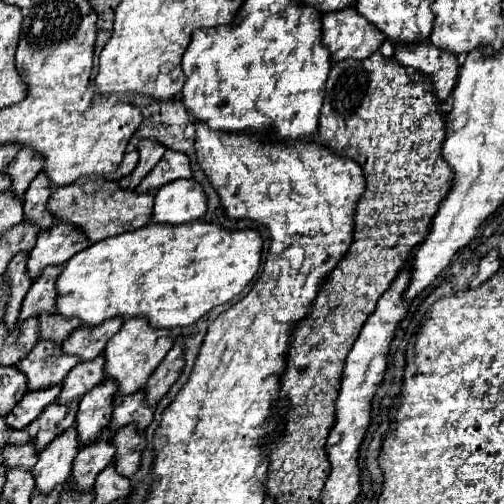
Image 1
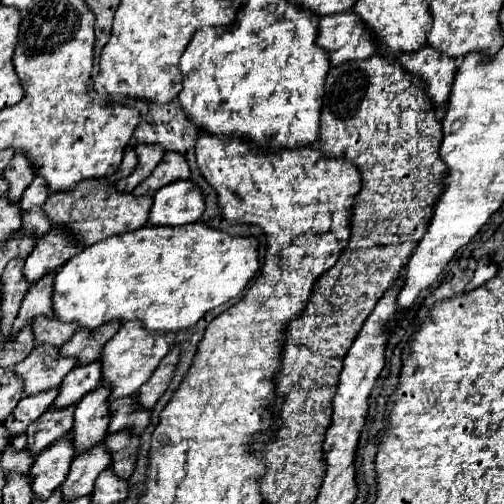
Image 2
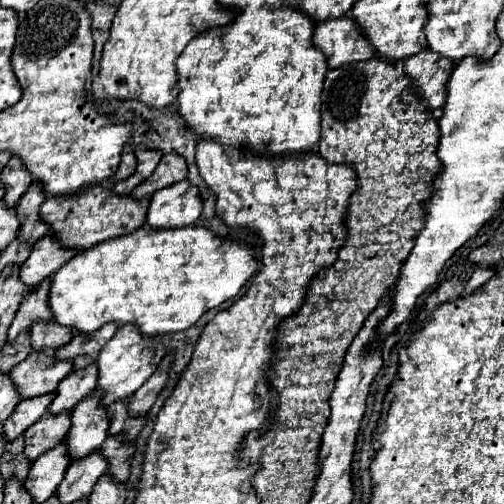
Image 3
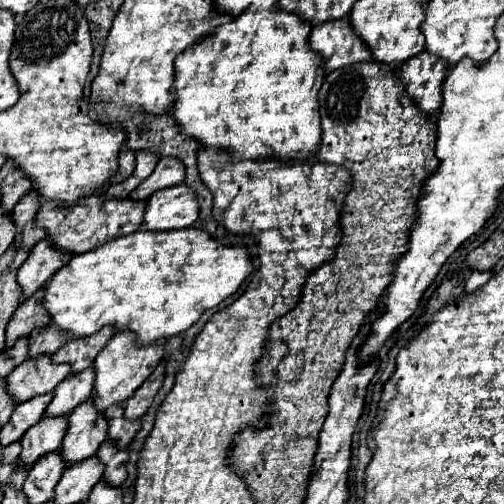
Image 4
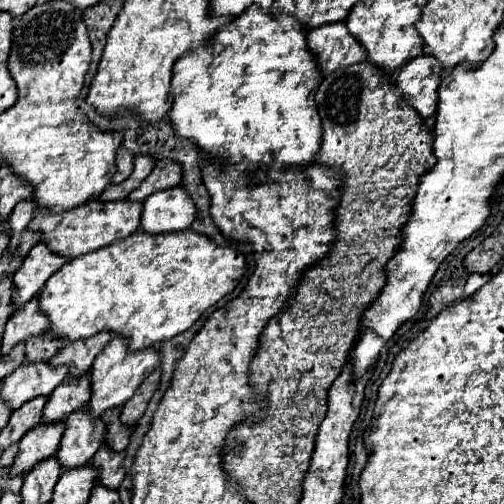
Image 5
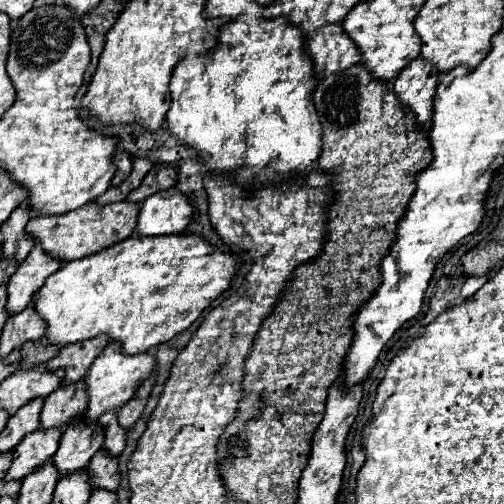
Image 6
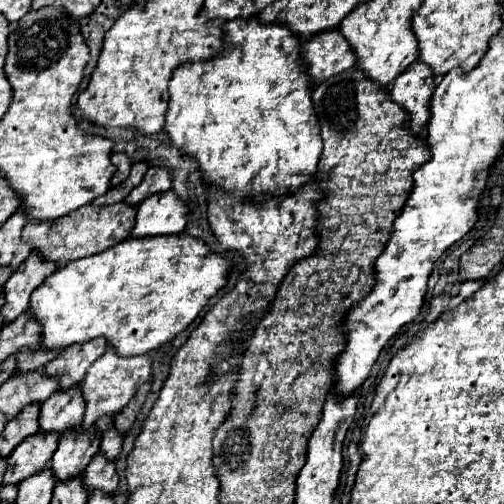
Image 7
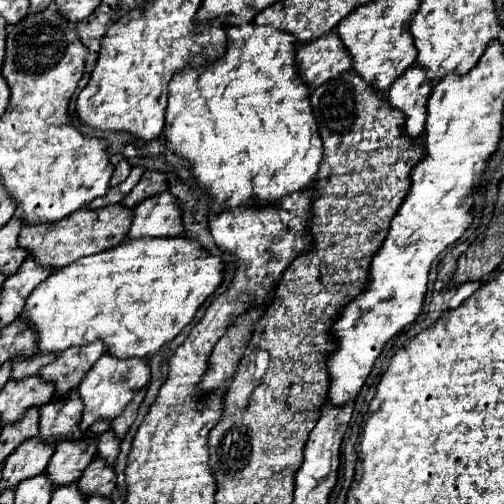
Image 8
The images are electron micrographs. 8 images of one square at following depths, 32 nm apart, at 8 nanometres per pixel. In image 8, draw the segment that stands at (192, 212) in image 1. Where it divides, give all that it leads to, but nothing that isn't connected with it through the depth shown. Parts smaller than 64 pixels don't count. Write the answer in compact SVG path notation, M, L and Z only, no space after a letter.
M170 192L150 196L134 208L134 222L128 238L180 236L184 230L182 208Z

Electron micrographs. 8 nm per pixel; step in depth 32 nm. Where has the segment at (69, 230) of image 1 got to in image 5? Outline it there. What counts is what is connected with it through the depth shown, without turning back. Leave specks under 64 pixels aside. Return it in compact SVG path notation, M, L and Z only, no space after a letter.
M36 244L14 274L14 308L20 308L34 294L38 294L44 288L46 280L66 262L68 260L64 260L64 256L52 256L44 244Z

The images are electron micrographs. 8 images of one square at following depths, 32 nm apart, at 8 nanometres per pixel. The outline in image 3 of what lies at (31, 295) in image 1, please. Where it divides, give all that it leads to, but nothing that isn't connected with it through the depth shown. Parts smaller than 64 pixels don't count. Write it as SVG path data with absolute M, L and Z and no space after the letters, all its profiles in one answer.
M44 280L44 284L40 284L40 288L32 292L32 296L24 296L20 310L8 330L8 342L16 340L16 336L22 330L28 330L36 320L52 320L52 312L48 312L48 288L50 280Z

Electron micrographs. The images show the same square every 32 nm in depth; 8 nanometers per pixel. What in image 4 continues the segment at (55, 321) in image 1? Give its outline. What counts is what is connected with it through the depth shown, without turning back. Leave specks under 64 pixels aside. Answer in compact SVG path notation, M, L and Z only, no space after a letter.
M52 324L48 328L40 328L40 332L32 332L30 340L30 356L40 356L40 354L54 354L60 346L68 342L68 336L64 332L56 332Z

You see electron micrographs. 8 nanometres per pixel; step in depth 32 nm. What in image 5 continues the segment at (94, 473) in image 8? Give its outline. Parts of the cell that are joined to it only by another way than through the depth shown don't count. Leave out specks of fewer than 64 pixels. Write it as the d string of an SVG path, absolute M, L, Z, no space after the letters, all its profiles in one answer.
M106 442L98 448L94 460L94 466L100 470L100 478L98 484L106 486L106 488L118 488L120 482L124 480L126 472L122 468L122 460L124 460L124 452L114 452Z

